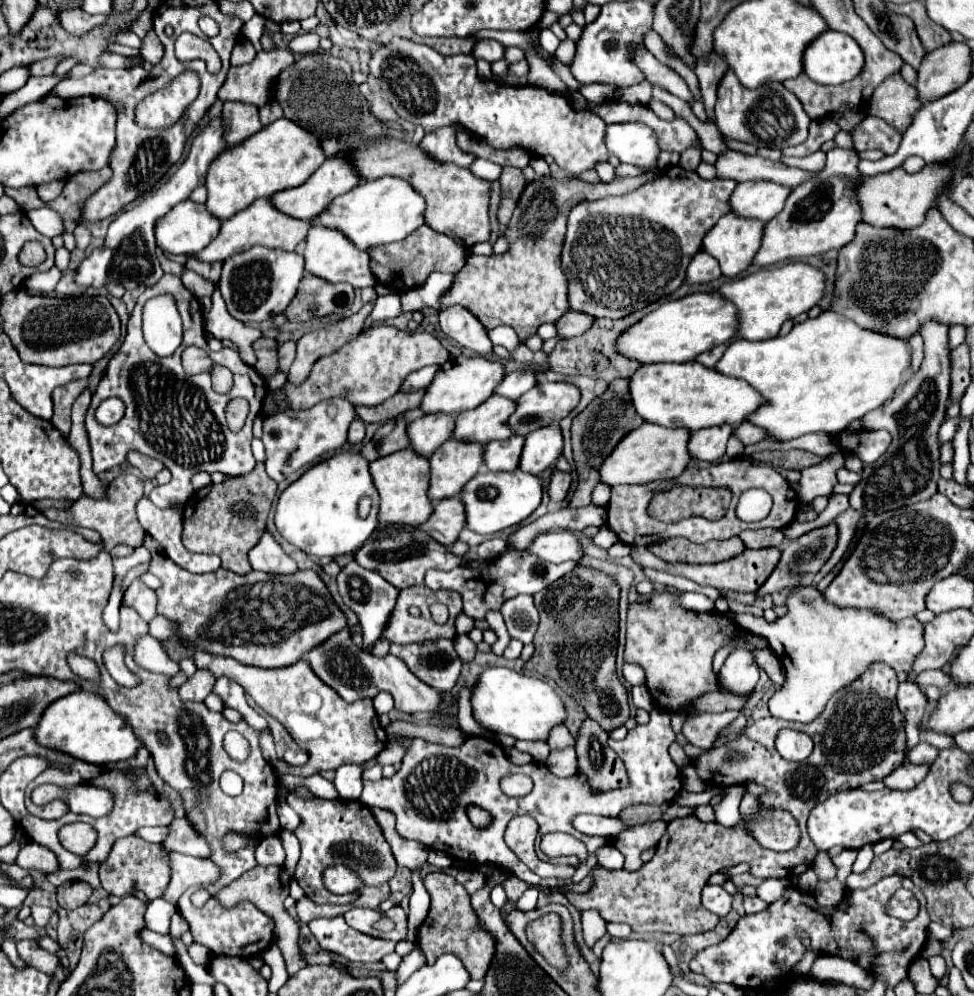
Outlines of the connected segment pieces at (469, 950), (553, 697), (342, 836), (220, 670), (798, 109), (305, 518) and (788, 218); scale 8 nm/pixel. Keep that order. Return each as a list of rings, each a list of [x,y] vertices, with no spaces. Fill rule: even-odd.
[[[428,874],[424,878],[424,886],[432,898],[432,904],[428,918],[420,926],[418,944],[422,946],[428,964],[434,964],[436,958],[446,952],[452,952],[464,962],[466,970],[474,980],[484,978],[496,952],[496,940],[488,930],[484,930],[484,926],[480,926],[480,920],[476,918],[476,912],[470,906],[468,892],[464,890],[462,884],[458,884],[452,876],[446,874]]]
[[[488,668],[480,674],[478,686],[472,692],[472,714],[486,730],[494,734],[508,734],[516,740],[548,740],[550,730],[566,722],[566,708],[550,684],[508,668]]]
[[[292,794],[286,798],[286,802],[300,816],[300,826],[294,830],[302,848],[302,856],[296,866],[296,882],[316,904],[350,904],[354,900],[354,894],[336,896],[326,890],[322,874],[328,866],[344,864],[352,872],[356,872],[368,886],[380,886],[392,880],[398,866],[390,844],[382,836],[382,830],[368,806],[360,804],[358,800],[300,800]]]
[[[168,640],[166,646],[176,662],[182,660],[184,656],[194,656],[198,668],[208,668],[216,678],[226,674],[228,678],[236,680],[244,688],[244,692],[250,694],[260,708],[264,708],[270,716],[274,716],[280,724],[284,724],[284,728],[290,732],[296,744],[300,744],[310,754],[310,760],[304,766],[287,766],[281,759],[275,762],[273,767],[278,777],[292,774],[308,778],[312,774],[336,770],[342,764],[362,764],[378,756],[380,750],[386,746],[388,738],[378,722],[378,714],[372,706],[372,700],[364,698],[352,704],[344,702],[330,686],[320,682],[320,678],[310,670],[310,666],[304,660],[292,666],[264,670],[244,666],[232,658],[208,654],[204,650],[188,652],[178,644],[178,640]]]
[[[728,70],[718,82],[716,96],[718,100],[714,112],[718,118],[718,130],[726,138],[768,148],[772,148],[772,144],[774,148],[798,146],[808,138],[810,118],[804,112],[800,100],[792,92],[788,92],[780,82],[768,82],[764,86],[758,86],[756,90],[748,90],[740,86],[738,78],[732,74],[732,70]]]
[[[340,450],[332,458],[312,466],[282,492],[276,506],[276,528],[290,544],[306,554],[336,558],[358,550],[374,534],[378,526],[378,506],[380,498],[368,470],[368,460],[362,454]],[[360,496],[372,498],[372,510],[366,520],[358,518],[356,512]]]
[[[832,148],[826,152],[826,166],[820,170],[818,178],[802,182],[792,190],[786,200],[784,210],[766,224],[762,246],[754,258],[756,266],[772,266],[782,260],[804,258],[828,252],[832,248],[842,248],[852,242],[856,226],[862,222],[860,204],[856,202],[854,190],[860,180],[858,154],[856,150]]]

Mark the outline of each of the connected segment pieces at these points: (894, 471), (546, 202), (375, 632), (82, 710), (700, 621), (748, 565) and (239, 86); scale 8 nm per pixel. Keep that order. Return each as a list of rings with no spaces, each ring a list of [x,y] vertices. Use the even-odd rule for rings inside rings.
[[[930,320],[920,328],[920,334],[924,338],[924,360],[920,370],[912,374],[910,382],[902,386],[888,404],[884,404],[880,410],[876,408],[868,412],[862,420],[866,428],[884,428],[892,434],[892,444],[886,454],[874,464],[864,466],[862,478],[850,494],[850,506],[864,516],[910,506],[936,494],[936,484],[940,480],[938,430],[946,418],[946,406],[950,398],[948,326]]]
[[[642,174],[636,178],[616,178],[608,184],[588,184],[578,178],[556,180],[546,176],[538,182],[530,182],[512,214],[510,226],[504,236],[510,242],[510,250],[496,256],[472,256],[472,262],[456,274],[452,290],[442,298],[442,308],[460,304],[470,310],[486,330],[496,326],[512,326],[520,338],[526,342],[536,334],[538,326],[544,322],[556,322],[568,306],[568,282],[560,266],[562,244],[566,238],[566,218],[568,212],[584,200],[600,200],[604,196],[622,196],[644,182],[654,178],[654,174]]]
[[[350,562],[348,566],[344,566],[340,570],[338,590],[340,590],[344,604],[350,606],[356,612],[356,616],[360,618],[360,626],[362,626],[362,634],[364,634],[364,650],[368,650],[384,632],[384,626],[388,624],[388,618],[396,606],[398,590],[390,582],[386,582],[378,572],[366,570],[366,568],[358,566],[356,562]]]
[[[84,690],[68,694],[58,702],[52,702],[44,710],[44,716],[40,718],[40,724],[34,728],[34,732],[36,740],[42,746],[56,748],[84,762],[102,766],[128,760],[142,748],[140,738],[134,734],[132,728],[128,728],[128,722],[124,722],[120,714],[112,712],[112,708],[108,706],[108,702],[104,702],[104,698]]]
[[[662,590],[662,592],[654,592],[654,596],[648,602],[644,602],[644,604],[638,604],[638,602],[630,604],[630,608],[628,608],[628,630],[626,630],[624,662],[638,664],[644,670],[646,686],[648,686],[648,692],[650,692],[656,708],[668,710],[668,712],[688,712],[694,700],[698,700],[700,696],[704,696],[708,692],[716,692],[720,688],[718,680],[714,676],[714,670],[712,670],[714,654],[720,648],[724,648],[724,646],[742,644],[742,642],[754,644],[756,650],[768,648],[766,638],[734,626],[734,620],[728,614],[718,612],[718,610],[714,610],[714,612],[712,610],[710,612],[686,610],[686,608],[682,608],[678,604],[678,592]]]
[[[634,546],[630,552],[630,558],[640,564],[640,566],[648,566],[648,568],[656,568],[668,574],[678,574],[684,578],[690,578],[698,584],[704,586],[714,586],[714,588],[728,588],[728,590],[738,590],[738,592],[756,592],[766,580],[768,574],[772,574],[772,570],[776,568],[776,562],[780,562],[780,548],[760,548],[760,550],[744,550],[740,556],[730,558],[726,562],[720,564],[704,564],[704,566],[694,566],[694,564],[668,564],[664,560],[660,560],[658,556],[654,556],[646,546]]]
[[[262,50],[250,64],[236,66],[228,70],[226,82],[218,92],[222,102],[226,100],[240,100],[250,102],[254,106],[262,106],[272,100],[272,82],[278,74],[292,66],[294,56],[286,50]]]

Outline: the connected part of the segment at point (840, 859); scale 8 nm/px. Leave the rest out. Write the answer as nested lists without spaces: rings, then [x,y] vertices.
[[[842,850],[836,858],[832,858],[834,866],[838,869],[837,878],[844,886],[844,892],[846,892],[846,876],[852,872],[852,864],[856,860],[856,852],[858,850]]]

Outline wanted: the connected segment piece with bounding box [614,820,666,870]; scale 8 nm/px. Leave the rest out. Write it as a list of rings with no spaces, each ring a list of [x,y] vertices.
[[[664,820],[646,822],[646,824],[632,826],[632,828],[624,830],[618,836],[614,846],[624,854],[626,870],[638,870],[642,866],[640,854],[648,848],[654,848],[664,832],[666,832],[666,822]]]

